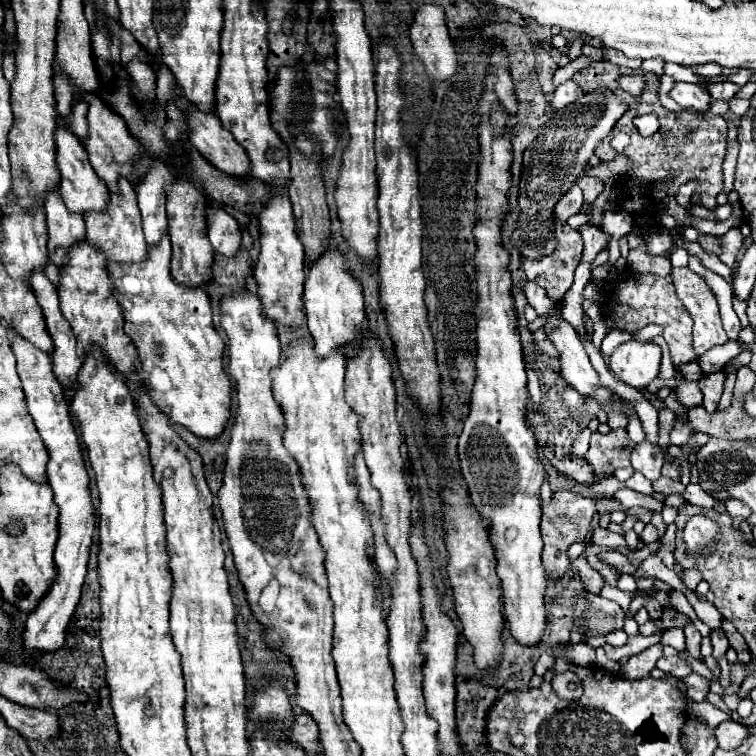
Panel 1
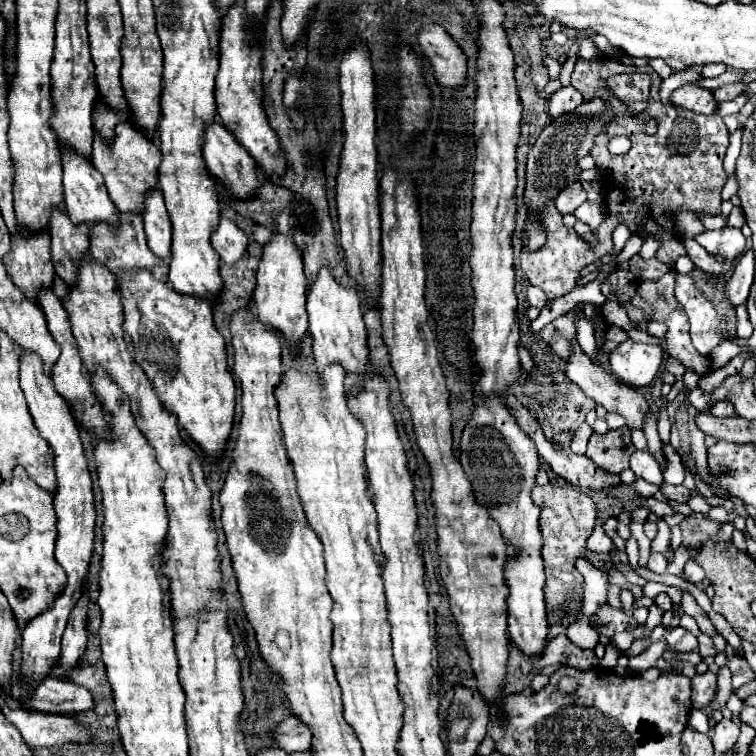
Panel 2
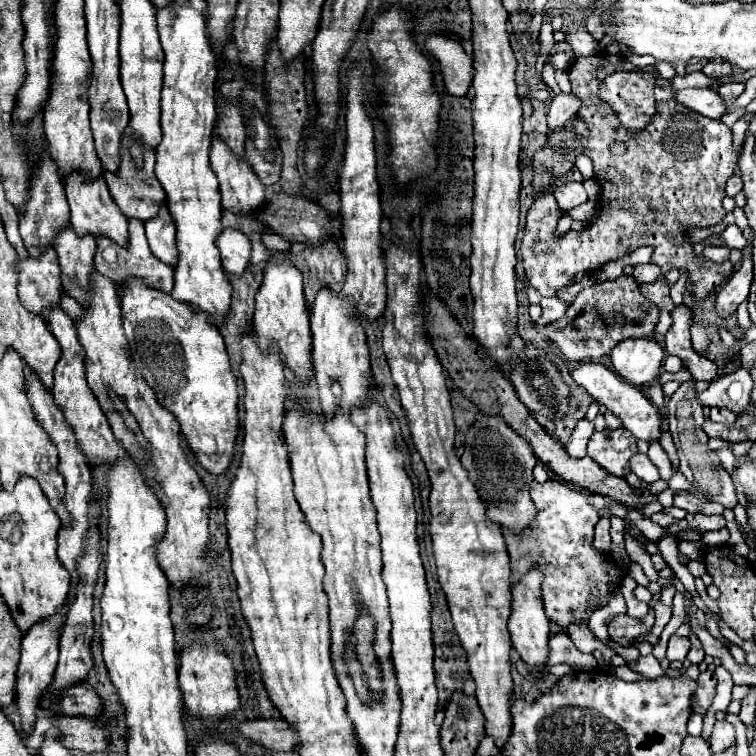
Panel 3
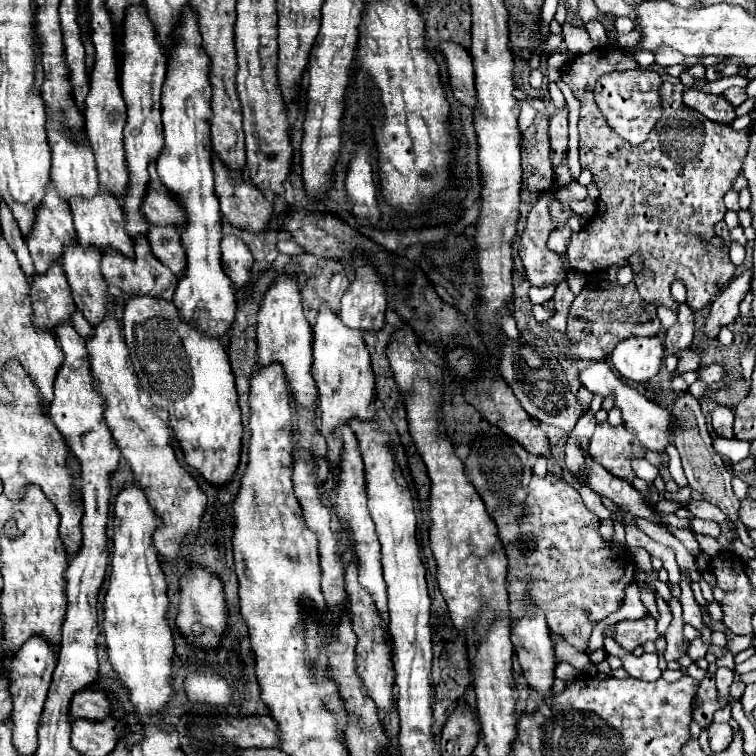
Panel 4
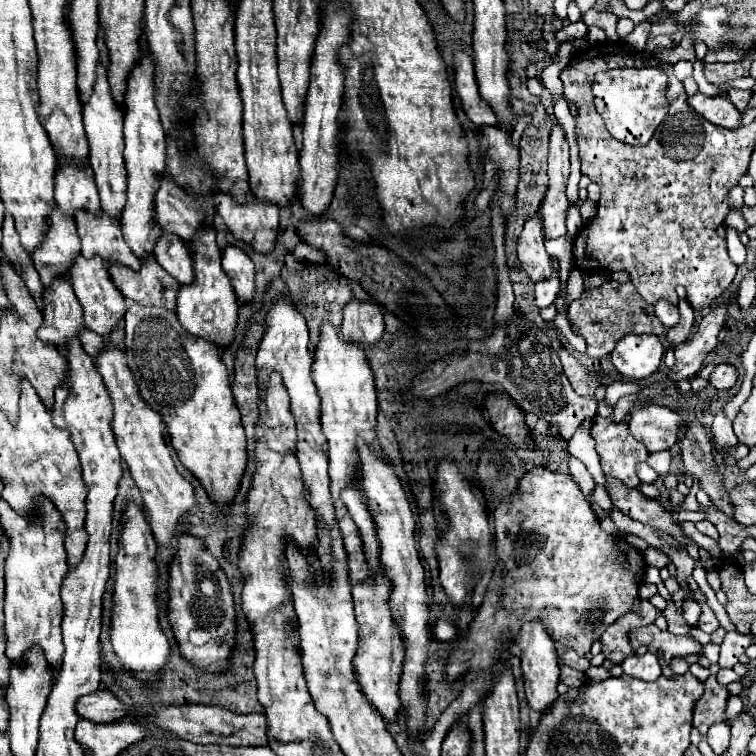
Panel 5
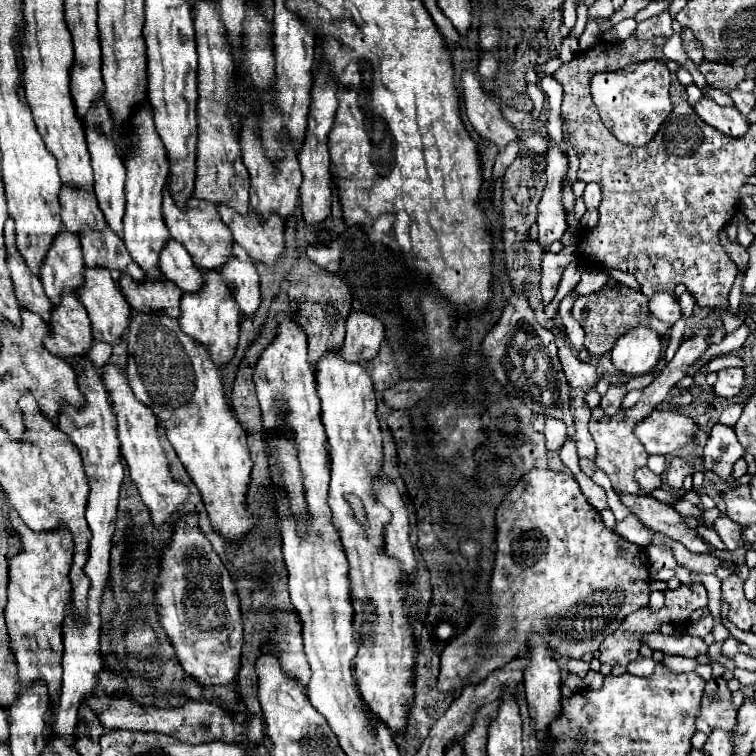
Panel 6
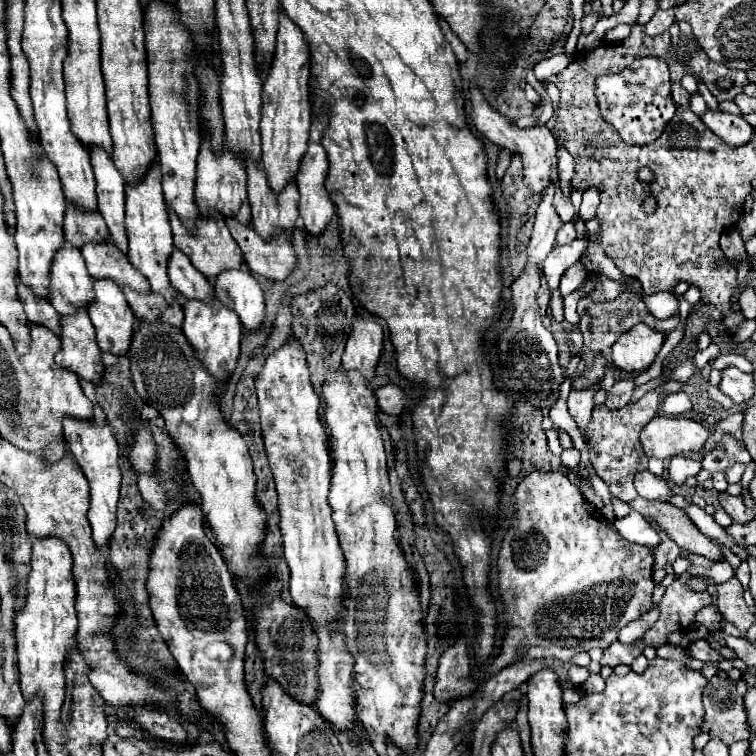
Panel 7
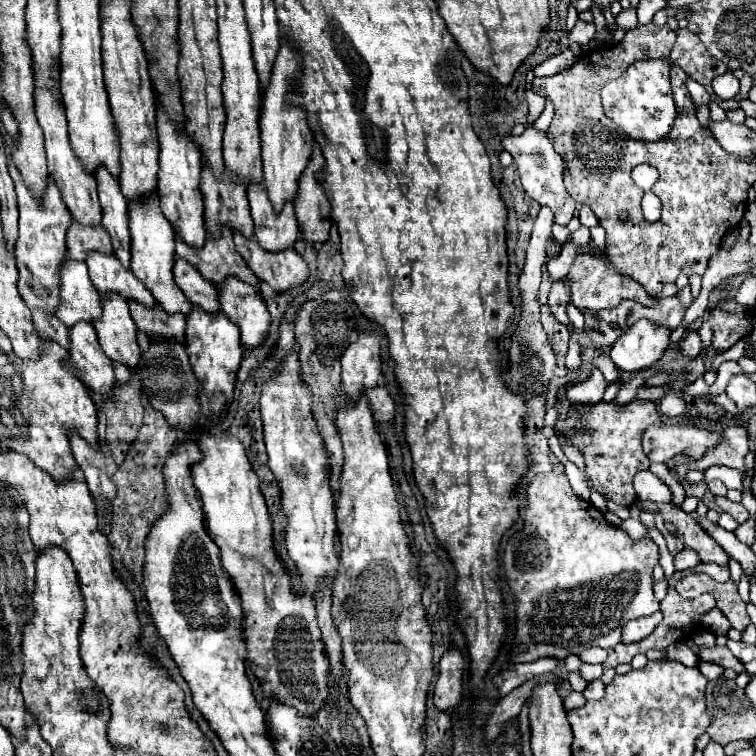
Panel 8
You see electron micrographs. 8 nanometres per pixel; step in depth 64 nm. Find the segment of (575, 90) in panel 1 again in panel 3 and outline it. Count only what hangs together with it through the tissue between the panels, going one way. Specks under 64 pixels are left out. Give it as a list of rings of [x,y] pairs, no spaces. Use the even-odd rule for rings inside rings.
[[[558,94],[552,98],[550,110],[548,110],[548,126],[564,126],[568,118],[572,118],[580,110],[580,98],[570,94]]]

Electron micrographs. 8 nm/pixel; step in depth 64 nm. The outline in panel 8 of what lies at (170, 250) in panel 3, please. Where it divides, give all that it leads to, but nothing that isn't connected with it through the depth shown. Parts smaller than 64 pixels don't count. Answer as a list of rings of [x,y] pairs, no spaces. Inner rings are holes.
[[[176,258],[174,262],[174,282],[178,284],[178,288],[184,292],[184,296],[192,304],[200,306],[206,312],[220,310],[216,286],[208,284],[202,278],[202,274],[192,264],[188,264],[184,258]]]

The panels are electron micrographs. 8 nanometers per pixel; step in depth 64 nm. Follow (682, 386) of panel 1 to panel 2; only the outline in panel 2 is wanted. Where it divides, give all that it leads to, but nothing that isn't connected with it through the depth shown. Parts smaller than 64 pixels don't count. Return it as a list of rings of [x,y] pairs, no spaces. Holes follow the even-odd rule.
[[[700,388],[688,390],[686,398],[688,398],[688,404],[690,404],[690,406],[694,406],[696,410],[700,410],[700,412],[702,412],[702,410],[706,408],[706,404],[708,404],[708,394],[704,394]]]

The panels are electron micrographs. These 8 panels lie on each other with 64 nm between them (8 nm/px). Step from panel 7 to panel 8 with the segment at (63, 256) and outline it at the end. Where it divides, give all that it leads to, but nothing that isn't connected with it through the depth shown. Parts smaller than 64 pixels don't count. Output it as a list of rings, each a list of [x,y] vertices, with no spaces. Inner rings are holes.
[[[66,258],[60,270],[60,302],[56,316],[72,326],[78,320],[92,322],[100,316],[100,294],[92,286],[88,268],[84,262]]]

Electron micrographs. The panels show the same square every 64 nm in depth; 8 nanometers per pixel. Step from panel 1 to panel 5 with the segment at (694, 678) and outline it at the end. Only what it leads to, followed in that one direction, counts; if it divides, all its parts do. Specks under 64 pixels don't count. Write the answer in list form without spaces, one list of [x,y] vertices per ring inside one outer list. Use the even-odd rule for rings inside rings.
[[[710,676],[704,682],[704,694],[694,708],[694,726],[704,736],[708,728],[716,722],[724,722],[724,708],[728,700],[728,690],[716,682],[716,676]]]

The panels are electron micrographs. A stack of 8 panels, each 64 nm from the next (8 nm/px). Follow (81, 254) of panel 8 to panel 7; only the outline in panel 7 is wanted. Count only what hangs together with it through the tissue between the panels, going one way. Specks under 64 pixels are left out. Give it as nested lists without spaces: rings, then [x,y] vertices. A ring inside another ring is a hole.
[[[68,202],[64,216],[64,238],[80,248],[86,242],[106,240],[108,228],[98,210],[80,210],[80,206]]]

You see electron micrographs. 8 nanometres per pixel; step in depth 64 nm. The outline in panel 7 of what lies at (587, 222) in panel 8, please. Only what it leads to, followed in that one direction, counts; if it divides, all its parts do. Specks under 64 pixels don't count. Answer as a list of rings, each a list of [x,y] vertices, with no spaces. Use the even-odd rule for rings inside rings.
[[[596,186],[586,188],[584,190],[584,196],[582,196],[580,212],[578,212],[582,216],[582,220],[590,220],[594,216],[594,212],[596,212],[598,204],[600,204],[600,192],[598,192],[598,188]]]

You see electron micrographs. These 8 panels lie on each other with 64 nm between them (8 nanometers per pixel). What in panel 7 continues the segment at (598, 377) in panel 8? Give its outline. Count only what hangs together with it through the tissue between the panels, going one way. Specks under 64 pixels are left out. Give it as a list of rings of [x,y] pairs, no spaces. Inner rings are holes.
[[[600,384],[586,388],[586,390],[574,390],[572,388],[572,392],[568,396],[568,412],[580,430],[586,430],[586,426],[588,426],[588,418],[592,416],[592,408],[594,408],[592,396],[596,394],[598,388],[600,388]]]

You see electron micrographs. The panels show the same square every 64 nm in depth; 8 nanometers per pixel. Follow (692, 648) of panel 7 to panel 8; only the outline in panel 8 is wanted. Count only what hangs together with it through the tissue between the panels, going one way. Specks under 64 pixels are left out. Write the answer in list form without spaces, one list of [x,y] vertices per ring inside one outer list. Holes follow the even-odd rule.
[[[700,646],[698,650],[700,650],[700,662],[714,662],[714,664],[720,664],[724,668],[734,668],[736,672],[746,672],[744,664],[728,648]]]

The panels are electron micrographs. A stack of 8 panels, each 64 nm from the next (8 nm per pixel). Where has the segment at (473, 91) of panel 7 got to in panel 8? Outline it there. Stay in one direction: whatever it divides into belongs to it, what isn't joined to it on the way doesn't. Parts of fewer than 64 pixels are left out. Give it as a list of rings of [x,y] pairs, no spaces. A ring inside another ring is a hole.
[[[530,126],[520,136],[514,136],[514,134],[500,136],[500,142],[502,142],[502,148],[508,150],[514,156],[514,162],[518,164],[520,180],[522,180],[522,186],[524,186],[526,194],[532,200],[536,200],[538,204],[550,206],[550,210],[554,212],[556,224],[566,226],[574,216],[576,202],[572,200],[572,196],[564,188],[564,182],[562,182],[562,158],[560,158],[560,154],[556,154],[552,142],[548,142],[546,132],[540,132],[534,126]]]

